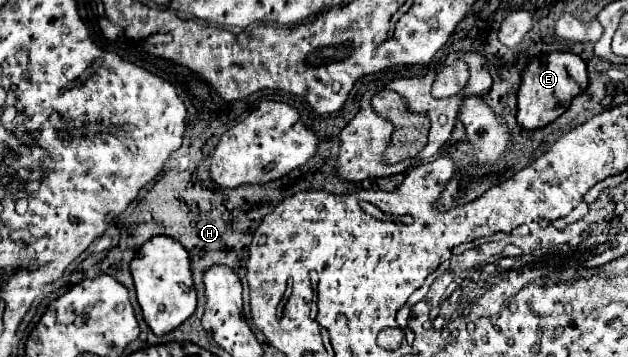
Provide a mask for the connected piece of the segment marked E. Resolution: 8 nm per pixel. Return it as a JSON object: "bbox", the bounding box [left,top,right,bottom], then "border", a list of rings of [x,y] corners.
{"bbox":[518,52,588,130],"border":[[[552,52],[542,58],[534,58],[522,74],[522,86],[518,90],[518,124],[524,130],[538,130],[554,122],[570,102],[582,94],[588,86],[586,64],[580,56],[570,52]]]}

